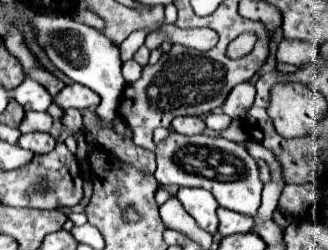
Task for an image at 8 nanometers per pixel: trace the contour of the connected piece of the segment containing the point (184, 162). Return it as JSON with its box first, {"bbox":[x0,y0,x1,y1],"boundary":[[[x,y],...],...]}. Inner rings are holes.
{"bbox":[155,131,263,217],"boundary":[[[171,131],[171,135],[155,145],[157,171],[155,179],[163,185],[179,185],[179,187],[205,187],[213,193],[217,203],[225,209],[245,213],[249,217],[257,215],[261,205],[261,189],[263,183],[259,179],[259,169],[255,159],[247,153],[241,143],[233,143],[227,139],[215,139],[205,133],[201,135],[181,135]]]}

